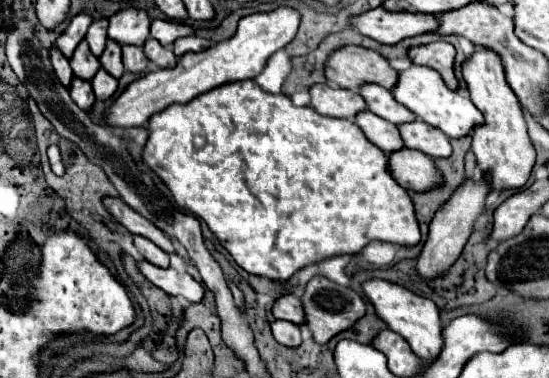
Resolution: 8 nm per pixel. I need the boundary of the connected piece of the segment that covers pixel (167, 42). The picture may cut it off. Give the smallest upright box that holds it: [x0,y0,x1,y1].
[151,19,193,47]

